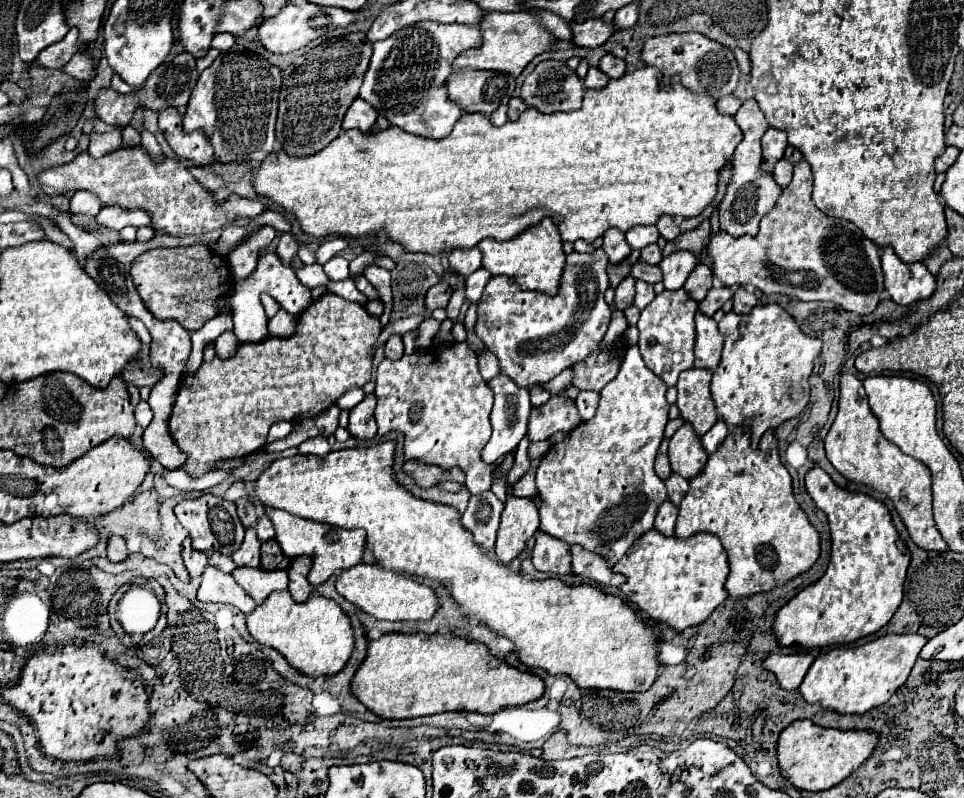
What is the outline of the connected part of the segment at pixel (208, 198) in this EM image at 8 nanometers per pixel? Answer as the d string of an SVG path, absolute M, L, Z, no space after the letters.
M122 147L100 159L94 159L88 153L80 153L74 161L66 165L42 171L38 179L44 187L88 189L96 193L104 201L104 205L144 209L152 217L154 231L172 237L204 235L224 227L228 221L236 221L240 217L258 217L268 209L262 199L244 199L238 195L232 195L224 203L216 203L212 199L212 193L204 189L182 163L174 159L164 159L162 163L156 163L150 159L144 147Z

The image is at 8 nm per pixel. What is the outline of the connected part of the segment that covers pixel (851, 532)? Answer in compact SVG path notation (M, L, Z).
M820 467L806 473L806 489L814 503L828 515L832 561L820 581L800 591L778 611L774 633L782 647L798 645L812 649L854 643L882 629L896 613L912 555L900 539L892 515L882 501L866 493L840 489Z

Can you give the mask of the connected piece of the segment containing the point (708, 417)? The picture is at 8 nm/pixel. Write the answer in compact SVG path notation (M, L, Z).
M688 369L680 373L676 383L678 389L678 409L680 417L692 425L698 437L702 437L718 419L714 401L710 397L710 379L708 369Z

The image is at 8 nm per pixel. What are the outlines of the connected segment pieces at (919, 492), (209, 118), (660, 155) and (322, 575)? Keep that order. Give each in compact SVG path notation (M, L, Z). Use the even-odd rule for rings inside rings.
M844 373L840 377L840 399L838 399L838 413L836 419L824 439L828 461L850 481L870 485L876 491L888 495L902 521L908 527L908 533L912 541L926 549L926 551L946 551L948 545L942 539L940 531L934 525L932 519L932 479L930 469L922 465L922 461L902 453L894 443L882 437L878 429L878 419L870 411L866 391L862 387L862 381L854 375Z
M234 47L220 53L216 61L200 73L188 111L184 115L184 131L202 129L214 147L214 161L240 163L262 161L274 149L274 123L278 111L278 93L282 87L282 71L270 65L258 53Z
M642 67L634 73L626 73L620 79L610 79L610 83L604 89L586 89L584 103L578 111L544 115L530 107L520 115L518 121L506 121L502 127L494 127L488 121L488 117L484 117L482 113L476 113L476 115L464 113L456 121L452 133L438 141L406 133L400 127L388 127L386 131L380 131L380 133L362 133L356 129L342 131L342 133L344 135L336 137L328 147L324 147L320 153L312 157L290 157L284 151L280 151L276 159L268 155L260 163L260 167L254 169L254 187L258 195L280 203L286 211L292 211L298 217L302 231L308 235L322 237L328 233L338 233L346 237L364 237L364 235L374 235L380 231L382 235L400 243L406 251L432 253L432 255L442 255L444 251L458 249L458 247L464 247L464 249L476 247L482 239L488 239L488 237L496 241L508 241L524 233L528 227L540 223L544 217L552 217L552 215L554 215L556 225L560 227L562 241L570 241L570 243L574 243L576 239L584 239L586 243L592 243L594 239L602 237L606 229L610 227L628 231L636 225L654 225L662 215L696 217L714 201L718 193L718 173L724 165L732 163L736 145L742 141L742 131L736 125L734 117L722 115L716 109L716 101L712 97L696 95L690 89L684 89L678 77L674 77L674 87L664 89L662 73L658 73L658 69L652 69L652 67Z
M266 509L266 513L276 527L276 541L282 547L286 557L290 557L290 559L300 557L300 555L312 557L314 565L308 573L308 581L312 585L320 585L320 583L328 581L330 575L362 563L364 545L366 545L366 537L364 537L362 529L340 529L340 527L332 527L326 523L298 519L296 515L290 515L290 513L284 513L278 509Z

